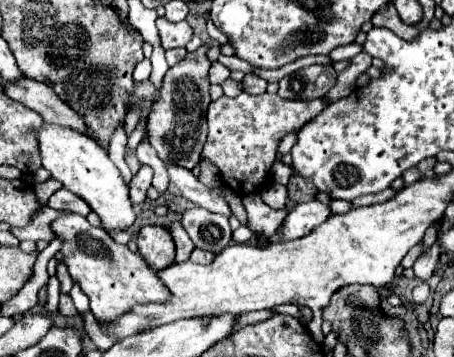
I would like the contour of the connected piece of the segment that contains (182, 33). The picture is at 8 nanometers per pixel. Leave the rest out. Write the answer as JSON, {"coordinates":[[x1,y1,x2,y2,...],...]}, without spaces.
{"coordinates":[[157,18,157,28,159,28,161,42,163,42,165,50,177,48,177,46,185,46,193,36,193,28,185,20,173,24,167,18]]}

